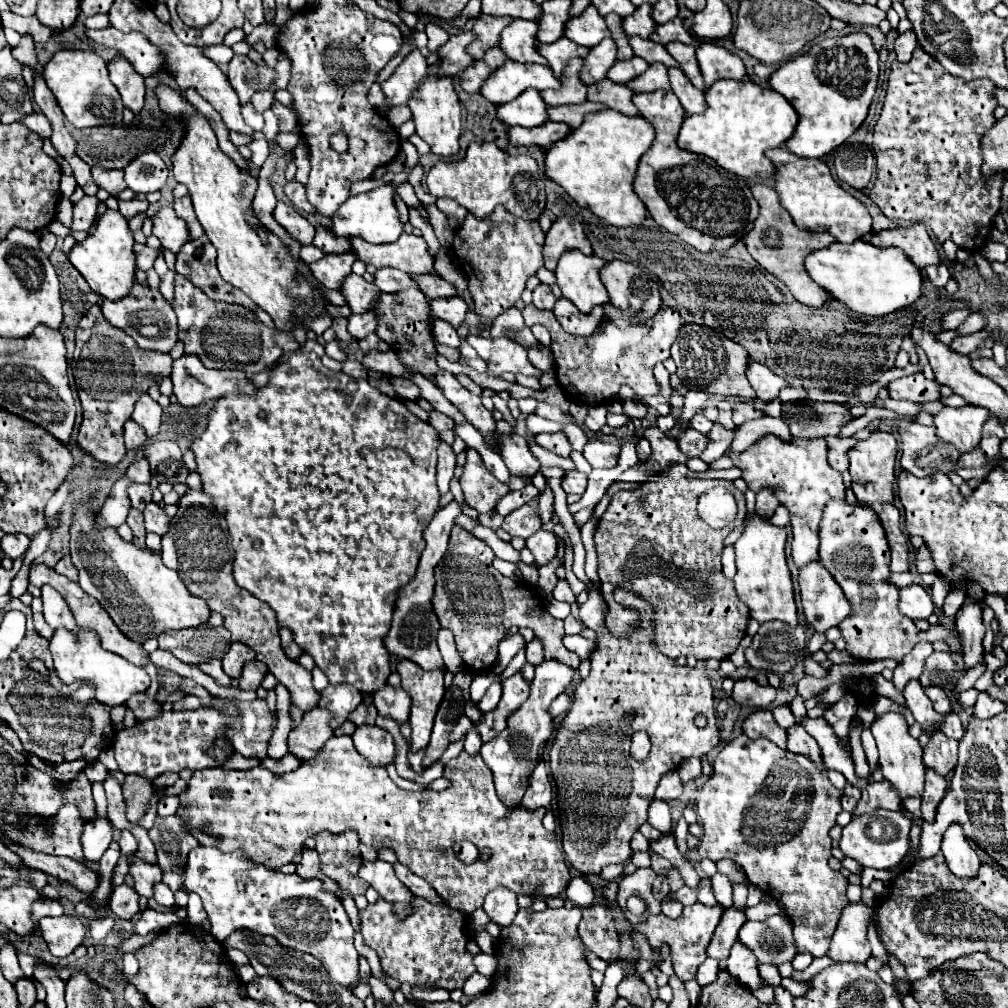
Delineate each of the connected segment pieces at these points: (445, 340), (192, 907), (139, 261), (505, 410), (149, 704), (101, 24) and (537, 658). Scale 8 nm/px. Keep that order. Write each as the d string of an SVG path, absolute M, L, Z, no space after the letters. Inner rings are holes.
M434 320L432 332L434 332L434 340L440 342L440 344L448 344L448 346L454 346L454 348L460 346L460 338L458 338L456 330L454 330L448 322L444 322L444 320Z
M194 892L190 894L190 902L188 902L188 918L192 924L200 924L202 920L206 920L206 912L202 910L202 900Z
M134 244L134 254L136 254L136 268L138 270L148 270L148 268L154 266L158 250L148 248L146 244Z
M495 392L491 397L495 408L503 414L503 419L508 422L511 427L516 426L516 419L510 413L507 402L501 399L499 393Z
M136 694L136 696L132 696L132 700L128 702L128 708L132 708L136 720L146 720L146 718L158 716L158 714L162 712L162 708L160 708L154 700L146 698L146 694Z
M96 14L84 18L84 24L86 24L86 28L96 28L96 30L98 30L98 28L106 28L106 26L110 26L107 14Z
M532 640L528 646L526 646L526 662L530 662L532 666L540 664L544 660L544 652L542 652L542 644L540 640Z

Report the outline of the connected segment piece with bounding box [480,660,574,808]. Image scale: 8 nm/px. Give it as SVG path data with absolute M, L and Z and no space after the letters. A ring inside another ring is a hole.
M544 660L540 666L536 666L536 676L530 686L530 698L522 704L520 710L516 710L508 718L508 728L500 732L500 736L482 746L480 756L484 758L484 764L492 770L496 792L500 800L508 804L508 808L516 808L516 804L520 804L520 796L524 796L524 788L528 788L528 780L532 776L532 770L536 768L538 746L546 742L554 732L554 724L546 708L558 694L562 694L572 684L572 680L574 680L572 668L568 668L558 660Z

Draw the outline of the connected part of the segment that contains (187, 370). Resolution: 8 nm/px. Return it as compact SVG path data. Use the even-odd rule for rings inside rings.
M182 356L174 360L172 382L174 394L182 406L198 406L230 392L252 394L256 390L244 372L208 370L196 356Z

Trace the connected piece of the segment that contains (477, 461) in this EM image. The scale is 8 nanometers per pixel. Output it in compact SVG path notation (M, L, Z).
M468 448L466 454L468 454L468 460L460 476L464 498L480 514L492 512L498 500L506 496L510 489L507 484L498 482L498 479L486 470L480 454L474 448Z

